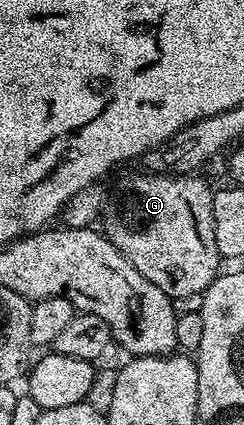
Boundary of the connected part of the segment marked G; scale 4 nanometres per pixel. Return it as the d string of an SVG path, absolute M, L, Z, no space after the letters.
M143 173L144 175L132 175L124 183L124 219L112 219L106 228L108 240L112 242L118 249L118 253L122 253L122 257L126 257L126 261L130 261L130 265L134 265L134 269L138 269L138 273L142 273L142 277L146 277L146 281L150 281L150 285L158 285L158 289L162 289L162 293L166 293L168 298L175 301L177 299L185 299L191 295L203 295L205 289L216 280L220 271L220 254L218 253L218 245L214 245L214 205L212 197L213 188L208 188L208 183L204 179L199 179L196 173Z

